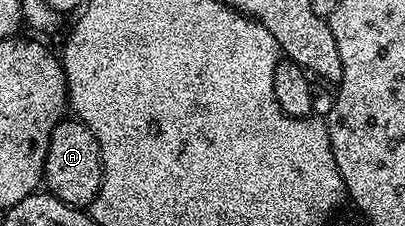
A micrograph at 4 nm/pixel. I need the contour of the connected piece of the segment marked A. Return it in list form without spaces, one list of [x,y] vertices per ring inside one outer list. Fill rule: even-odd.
[[[78,119],[67,120],[60,120],[51,131],[51,142],[47,148],[47,158],[43,168],[43,181],[46,192],[61,199],[66,205],[87,207],[95,200],[103,182],[101,151],[89,127],[85,127]]]

